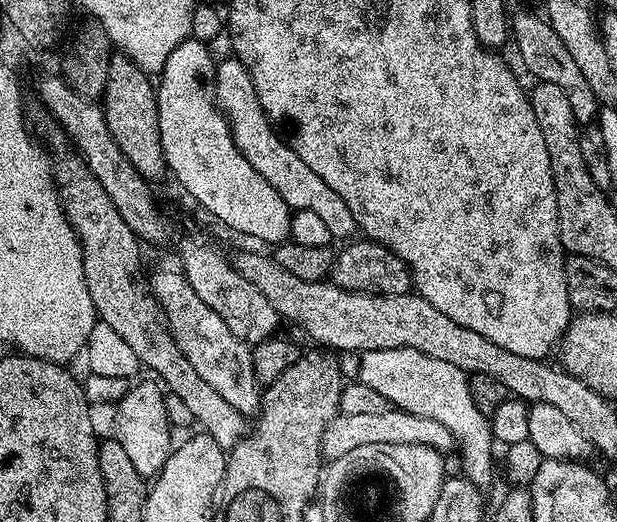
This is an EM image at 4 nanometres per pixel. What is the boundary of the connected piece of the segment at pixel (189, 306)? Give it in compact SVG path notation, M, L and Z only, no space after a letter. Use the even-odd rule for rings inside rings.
M159 271L149 279L149 290L159 303L163 318L167 321L167 328L177 341L181 353L189 357L189 365L197 369L206 381L233 409L237 409L244 417L251 417L258 412L261 402L261 385L253 373L251 347L242 343L233 333L229 333L229 325L193 293L193 285L189 285L186 275L175 271Z

